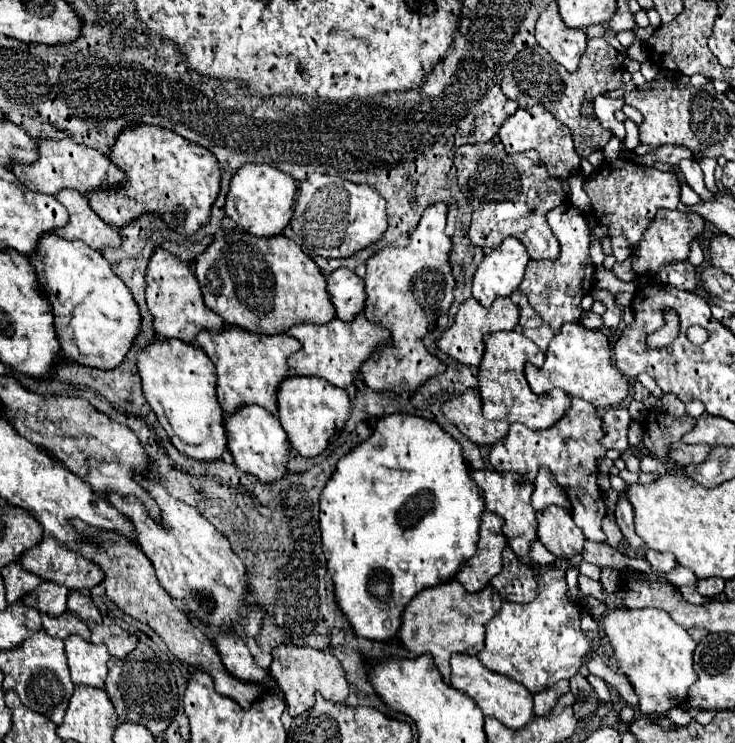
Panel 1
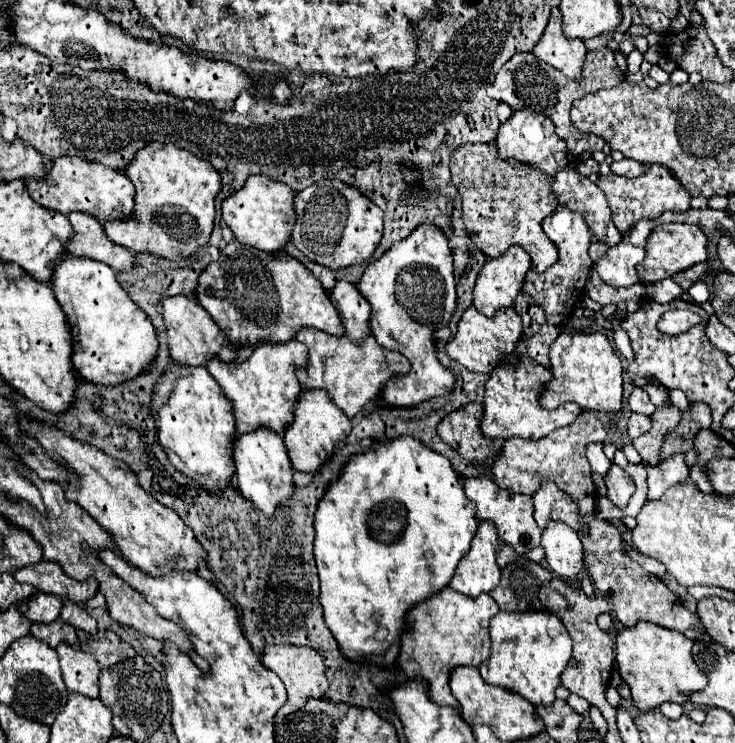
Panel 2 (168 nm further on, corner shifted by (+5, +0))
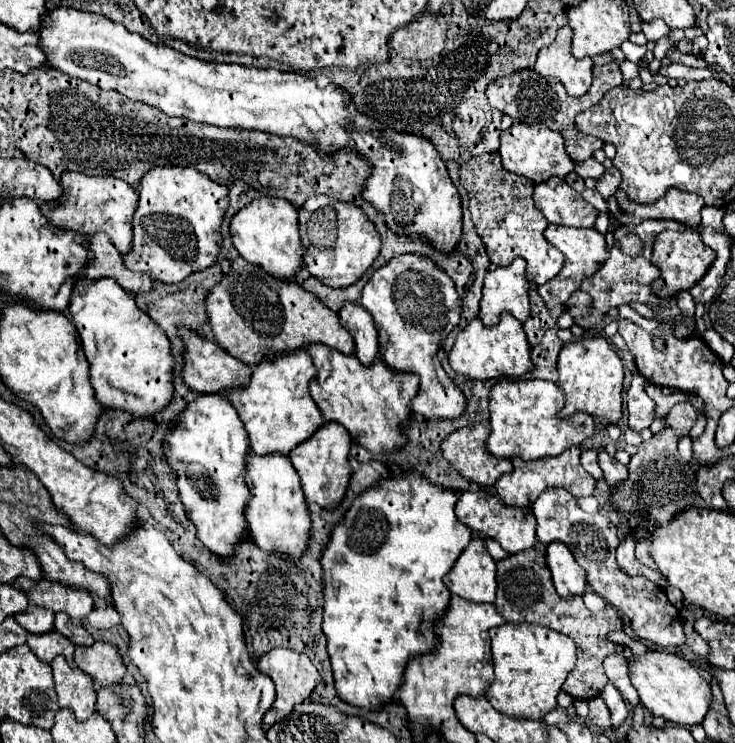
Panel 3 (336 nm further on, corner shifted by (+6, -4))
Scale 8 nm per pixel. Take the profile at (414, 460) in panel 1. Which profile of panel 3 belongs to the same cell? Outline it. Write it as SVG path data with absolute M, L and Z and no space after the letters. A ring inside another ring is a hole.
M403 472L399 476L389 478L387 482L379 482L379 486L371 486L365 492L361 492L353 500L351 508L345 512L343 522L333 526L329 542L327 542L325 550L321 552L319 562L323 568L323 600L325 600L323 632L327 636L327 650L329 650L329 658L331 658L331 666L333 666L337 694L343 702L353 704L353 706L361 706L361 708L379 708L379 706L387 704L403 680L403 670L407 666L407 660L415 654L435 650L435 634L431 634L431 624L435 622L435 618L441 616L441 612L445 612L445 608L449 606L449 598L451 598L451 592L443 584L443 576L453 568L455 560L459 558L459 554L465 550L465 546L473 538L473 530L467 528L463 522L459 522L459 518L455 514L455 504L459 500L459 496L461 496L461 492L433 484L417 472Z

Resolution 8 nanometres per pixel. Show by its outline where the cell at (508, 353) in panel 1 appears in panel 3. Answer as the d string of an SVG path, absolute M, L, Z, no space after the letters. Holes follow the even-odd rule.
M501 380L489 392L489 420L491 420L491 434L487 438L487 450L493 456L521 456L523 460L537 460L543 456L557 456L567 446L585 444L587 438L593 434L593 418L587 412L575 412L573 416L561 418L559 412L563 408L563 390L555 382L547 380Z

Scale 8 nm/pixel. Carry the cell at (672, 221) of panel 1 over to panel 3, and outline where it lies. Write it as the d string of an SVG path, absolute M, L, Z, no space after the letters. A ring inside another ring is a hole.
M665 230L653 242L651 262L661 270L661 278L655 280L651 288L659 298L669 298L679 290L689 290L695 282L699 282L699 278L703 278L703 274L707 272L707 268L711 266L713 260L715 260L715 252L703 244L703 240L697 232Z

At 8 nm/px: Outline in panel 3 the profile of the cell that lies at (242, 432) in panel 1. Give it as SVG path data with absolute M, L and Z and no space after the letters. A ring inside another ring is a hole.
M265 454L251 456L247 462L245 482L251 492L251 500L245 506L245 518L249 524L249 534L261 550L277 550L299 558L303 548L307 548L311 518L307 502L299 484L299 476L285 454Z

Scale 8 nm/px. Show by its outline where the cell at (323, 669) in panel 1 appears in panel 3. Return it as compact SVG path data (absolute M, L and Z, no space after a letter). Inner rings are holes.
M273 648L273 650L269 650L267 654L263 654L259 658L257 668L263 674L271 676L271 680L275 682L275 690L277 690L277 700L275 700L271 712L267 712L265 718L263 718L263 722L267 726L273 726L277 720L281 720L287 714L291 714L291 708L295 704L299 704L299 702L305 702L311 696L311 692L315 690L315 686L321 682L321 676L319 676L317 668L311 664L309 656L301 654L301 652L295 652L295 650L289 650L289 648Z

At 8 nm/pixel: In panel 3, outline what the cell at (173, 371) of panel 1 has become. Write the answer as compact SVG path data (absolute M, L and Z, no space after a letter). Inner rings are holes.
M197 394L179 414L163 448L169 466L177 472L179 498L197 526L199 540L219 558L229 558L235 542L247 530L243 510L251 496L245 484L247 432L235 408L219 394Z

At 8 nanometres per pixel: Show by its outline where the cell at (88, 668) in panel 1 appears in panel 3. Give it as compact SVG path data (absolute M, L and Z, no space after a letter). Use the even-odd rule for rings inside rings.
M57 656L51 668L61 708L71 708L77 720L87 720L95 712L93 678L79 668L71 668L63 656Z

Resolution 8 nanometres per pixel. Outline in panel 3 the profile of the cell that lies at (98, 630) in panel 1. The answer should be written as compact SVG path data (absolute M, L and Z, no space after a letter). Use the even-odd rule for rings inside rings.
M95 642L93 646L77 646L75 662L83 672L95 678L97 688L113 684L133 684L133 676L127 672L121 652L113 644Z

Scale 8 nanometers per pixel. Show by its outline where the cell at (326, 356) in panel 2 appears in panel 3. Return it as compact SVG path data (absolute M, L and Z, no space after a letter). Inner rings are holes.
M309 344L305 350L317 368L317 376L311 384L311 398L325 420L343 424L353 440L373 454L393 452L407 442L401 428L407 424L405 420L411 414L409 402L419 388L419 378L415 374L391 370L381 358L375 358L373 364L365 366L357 356L343 354L325 344Z

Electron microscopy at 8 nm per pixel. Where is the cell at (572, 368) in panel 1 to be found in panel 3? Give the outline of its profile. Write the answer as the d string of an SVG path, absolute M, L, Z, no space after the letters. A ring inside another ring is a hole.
M603 336L577 338L567 342L557 358L559 368L559 388L565 392L565 408L561 414L573 414L575 410L583 410L591 416L605 418L609 422L617 422L621 418L621 388L623 388L623 362L611 344Z

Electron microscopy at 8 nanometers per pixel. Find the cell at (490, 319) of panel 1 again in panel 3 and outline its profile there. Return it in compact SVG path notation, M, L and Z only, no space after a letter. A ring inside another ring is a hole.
M503 312L501 322L495 326L485 326L479 318L473 318L457 336L451 352L449 364L457 374L487 380L487 378L517 378L531 370L531 346L527 344L523 326L517 318Z

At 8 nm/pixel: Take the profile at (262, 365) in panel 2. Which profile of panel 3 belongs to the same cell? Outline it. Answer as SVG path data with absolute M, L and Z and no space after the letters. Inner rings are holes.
M297 348L289 354L277 354L275 358L255 364L251 382L245 388L229 388L223 392L223 396L239 412L239 418L249 434L249 446L255 454L289 454L323 424L323 416L309 394L311 380L313 360L305 348Z

